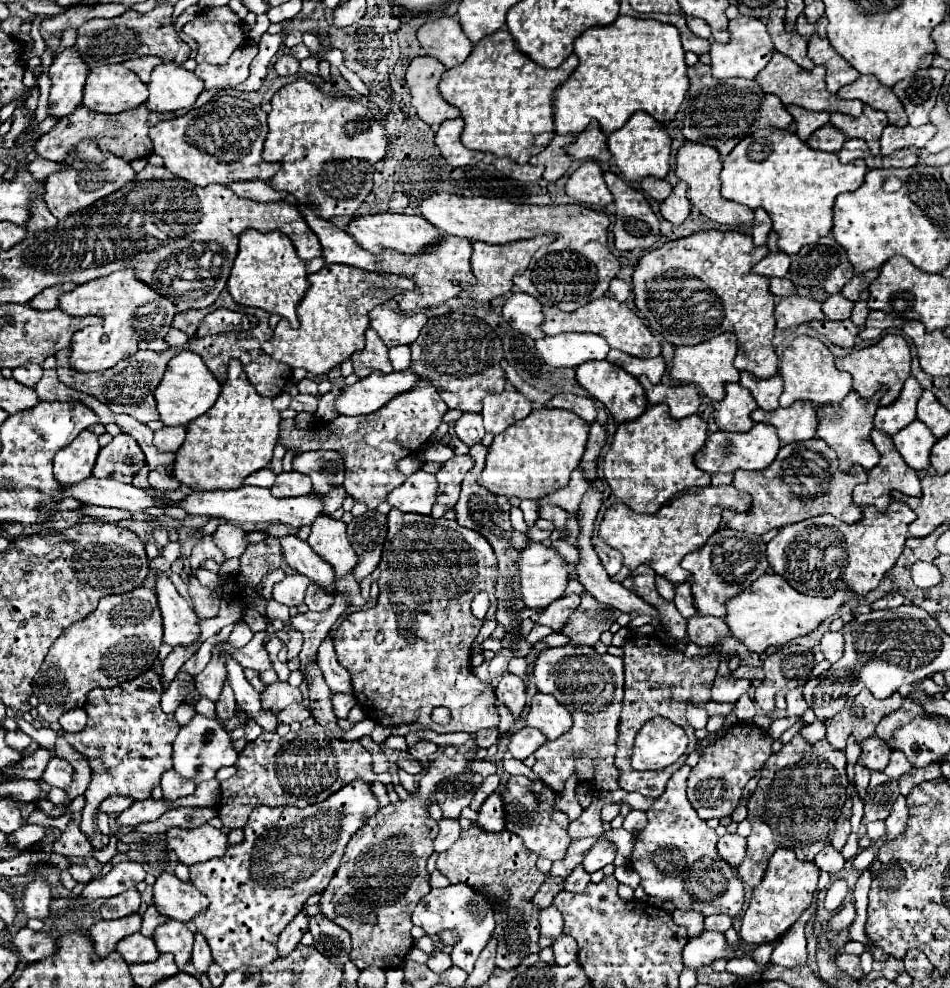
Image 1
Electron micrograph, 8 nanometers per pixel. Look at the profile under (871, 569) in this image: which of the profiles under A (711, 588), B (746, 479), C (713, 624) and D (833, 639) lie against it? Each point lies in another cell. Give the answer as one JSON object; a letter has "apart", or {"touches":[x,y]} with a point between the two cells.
{"A":{"touches":[767,558]},"B":{"touches":[824,513]},"C":"apart","D":"apart"}

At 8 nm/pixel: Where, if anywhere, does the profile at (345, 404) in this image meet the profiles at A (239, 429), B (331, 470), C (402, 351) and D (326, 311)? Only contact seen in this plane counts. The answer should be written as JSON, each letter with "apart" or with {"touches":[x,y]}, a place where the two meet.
{"A":"apart","B":"apart","C":{"touches":[401,370]},"D":"apart"}

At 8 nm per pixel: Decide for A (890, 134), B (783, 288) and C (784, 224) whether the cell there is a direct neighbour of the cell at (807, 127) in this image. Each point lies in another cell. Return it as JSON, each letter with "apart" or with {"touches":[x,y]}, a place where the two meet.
{"A":"apart","B":"apart","C":{"touches":[798,136]}}

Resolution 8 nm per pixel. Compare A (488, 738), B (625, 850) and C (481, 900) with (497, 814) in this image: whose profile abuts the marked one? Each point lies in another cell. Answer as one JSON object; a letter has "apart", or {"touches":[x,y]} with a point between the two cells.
{"A":"apart","B":"apart","C":"apart"}

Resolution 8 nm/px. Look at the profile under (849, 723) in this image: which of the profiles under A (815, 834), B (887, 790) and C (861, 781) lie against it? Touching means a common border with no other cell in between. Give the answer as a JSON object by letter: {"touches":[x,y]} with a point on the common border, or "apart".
{"A":{"touches":[833,746]},"B":"apart","C":"apart"}

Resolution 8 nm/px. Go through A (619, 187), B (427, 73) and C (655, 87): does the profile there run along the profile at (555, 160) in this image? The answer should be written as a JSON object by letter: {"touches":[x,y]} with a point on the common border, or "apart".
{"A":"apart","B":"apart","C":{"touches":[565,133]}}

